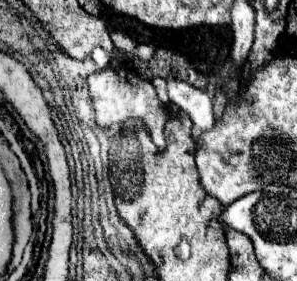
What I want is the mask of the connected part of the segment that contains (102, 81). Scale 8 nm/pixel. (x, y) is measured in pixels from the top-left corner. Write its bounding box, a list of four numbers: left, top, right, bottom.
[89,67,167,151]

